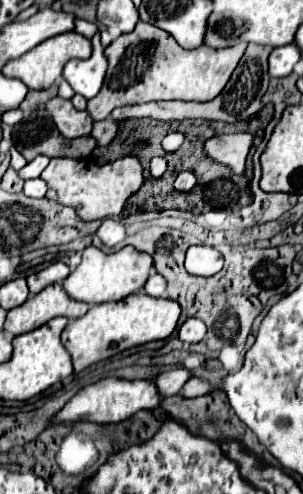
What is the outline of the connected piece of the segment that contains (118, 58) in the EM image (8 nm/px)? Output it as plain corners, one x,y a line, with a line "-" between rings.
138,22
130,34
120,34
106,48
108,74
104,80
104,88
92,100
88,100
86,110
94,120
104,120
118,106
142,104
150,100
208,102
224,90
226,82
242,60
246,46
248,44
240,42
222,50
214,50
208,46
184,50
168,32
146,22

